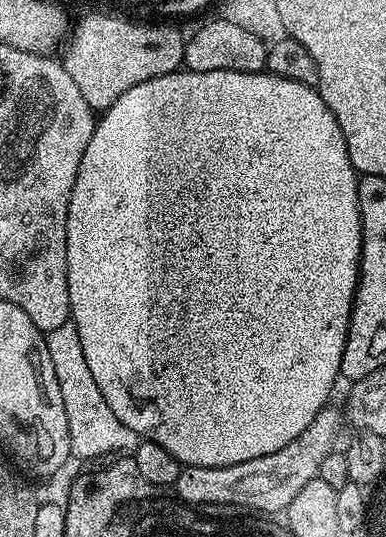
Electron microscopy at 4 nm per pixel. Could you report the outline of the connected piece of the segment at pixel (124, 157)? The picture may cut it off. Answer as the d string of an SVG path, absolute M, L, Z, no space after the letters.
M179 68L173 74L156 76L152 80L144 80L144 84L136 84L109 106L97 119L92 140L88 140L88 148L84 148L84 160L80 160L80 172L76 172L76 184L72 184L72 200L68 200L68 224L66 225L66 263L68 264L68 300L70 301L70 317L76 324L76 332L80 332L80 344L84 347L84 360L92 376L96 379L104 400L108 400L108 408L116 412L123 424L128 424L139 439L160 444L167 452L172 452L182 466L231 466L244 464L244 460L256 460L256 456L268 456L268 452L280 452L284 444L292 444L312 420L331 401L330 393L334 390L334 381L339 381L342 373L342 357L344 344L350 327L350 310L354 306L354 293L358 287L358 263L362 261L362 221L358 207L358 179L352 160L348 156L348 144L344 144L344 132L340 132L340 124L336 116L324 104L321 94L313 86L305 86L296 80L281 78L269 72L258 73L248 71L206 71L198 72Z

